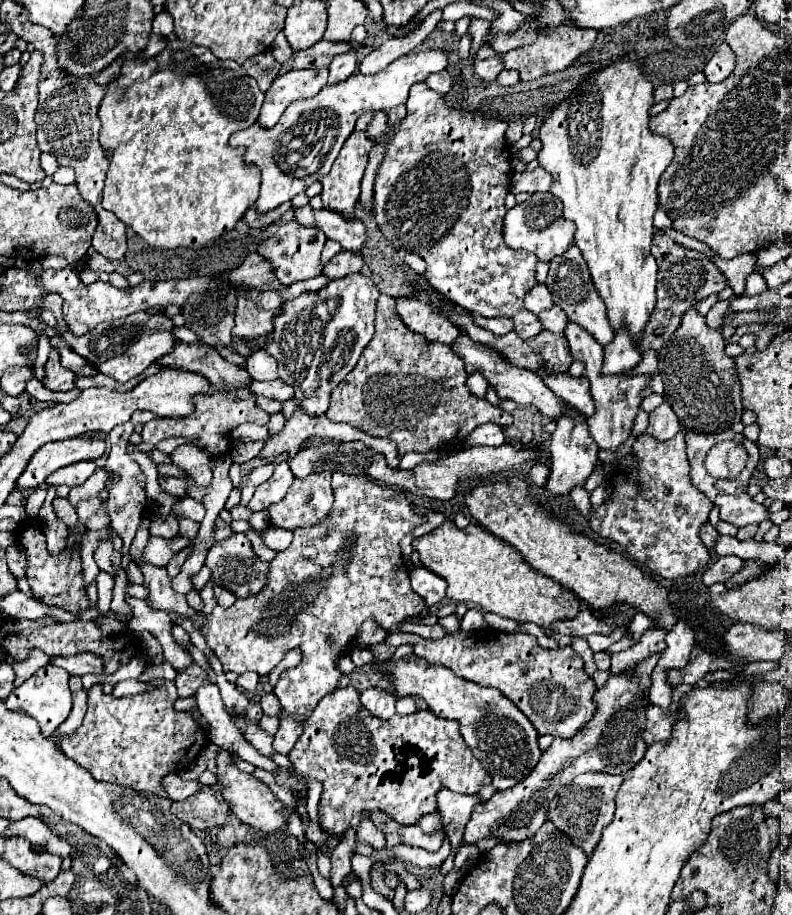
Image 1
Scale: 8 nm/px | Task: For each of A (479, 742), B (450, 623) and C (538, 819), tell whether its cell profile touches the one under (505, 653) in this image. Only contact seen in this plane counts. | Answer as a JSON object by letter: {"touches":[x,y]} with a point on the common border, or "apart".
{"A":{"touches":[482,686]},"B":{"touches":[453,634]},"C":{"touches":[595,707]}}

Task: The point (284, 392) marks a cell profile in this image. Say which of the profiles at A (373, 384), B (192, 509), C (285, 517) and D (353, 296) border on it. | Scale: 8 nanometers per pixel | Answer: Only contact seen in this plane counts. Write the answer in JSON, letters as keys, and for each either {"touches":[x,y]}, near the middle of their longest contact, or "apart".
{"A":"apart","B":"apart","C":"apart","D":{"touches":[288,384]}}

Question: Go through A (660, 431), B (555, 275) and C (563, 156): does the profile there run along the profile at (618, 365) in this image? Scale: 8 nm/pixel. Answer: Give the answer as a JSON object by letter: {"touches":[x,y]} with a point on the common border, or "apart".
{"A":"apart","B":{"touches":[610,341]},"C":{"touches":[629,337]}}

